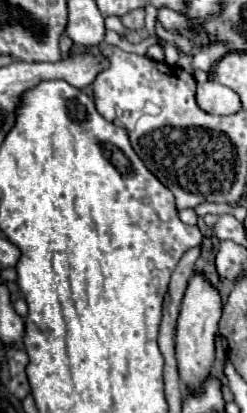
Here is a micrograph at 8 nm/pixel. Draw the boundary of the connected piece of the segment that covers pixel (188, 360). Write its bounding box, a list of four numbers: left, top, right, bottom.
[175,273,223,389]

